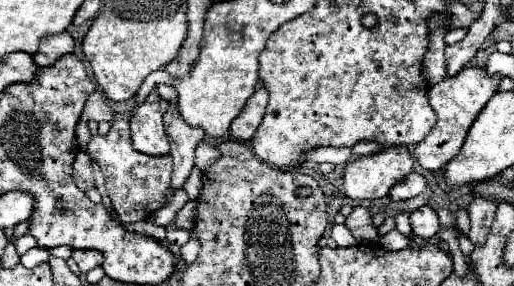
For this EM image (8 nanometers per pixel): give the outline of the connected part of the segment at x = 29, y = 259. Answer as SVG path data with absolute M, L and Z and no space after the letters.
M36 246L36 248L30 248L30 250L20 258L20 262L22 262L26 268L36 268L38 264L48 262L50 258L52 258L52 254L50 254L48 248L40 248L40 246Z

